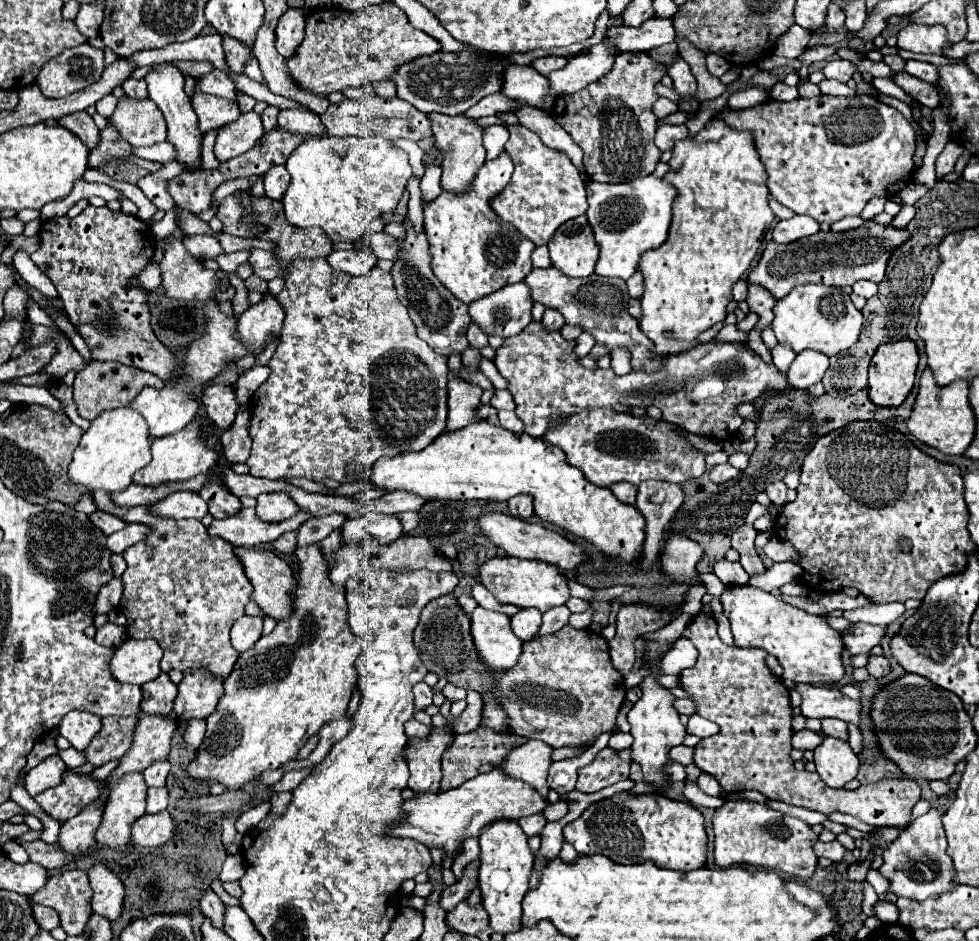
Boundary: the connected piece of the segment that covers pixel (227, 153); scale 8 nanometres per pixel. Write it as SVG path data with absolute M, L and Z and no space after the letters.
M241 114L229 126L223 126L215 140L215 156L219 162L227 162L255 146L255 140L263 134L259 114Z

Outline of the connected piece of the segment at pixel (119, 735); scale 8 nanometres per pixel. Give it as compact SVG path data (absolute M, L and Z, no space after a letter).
M135 716L103 718L103 728L83 750L87 762L99 768L111 760L119 760L119 756L123 756L123 752L127 752L127 748L131 746L131 728L135 728L135 720L137 720Z

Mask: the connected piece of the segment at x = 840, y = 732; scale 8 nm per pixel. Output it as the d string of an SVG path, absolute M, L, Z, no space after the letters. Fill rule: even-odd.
M823 718L821 726L823 726L823 734L841 736L843 740L847 740L847 722L837 720L837 718Z

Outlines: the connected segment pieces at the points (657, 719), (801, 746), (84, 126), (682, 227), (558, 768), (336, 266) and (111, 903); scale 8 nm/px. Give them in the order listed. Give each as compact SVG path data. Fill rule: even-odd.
M643 656L641 658L641 664L645 670L649 670L649 674L639 682L639 688L641 688L641 698L633 704L633 708L629 710L627 714L627 720L631 724L631 734L635 738L633 742L633 760L641 764L643 768L643 774L645 774L645 782L653 782L659 792L665 790L669 786L661 766L667 764L671 758L669 758L669 750L671 746L677 746L683 742L683 736L685 736L685 726L679 722L679 712L675 710L675 696L671 694L669 688L661 686L657 680L663 676L659 672L659 664L661 664L661 658L663 656L657 656L657 658L647 658Z
M799 730L793 734L793 748L797 750L815 750L821 744L821 736L811 730Z
M77 112L77 114L69 114L69 116L63 116L59 118L59 124L67 130L71 130L73 134L77 134L85 146L91 150L91 148L97 148L99 146L99 140L101 140L101 132L99 128L95 126L93 118L87 114L87 112Z
M711 118L701 132L675 144L665 180L677 190L673 202L673 220L667 242L655 250L643 252L639 260L639 270L645 276L645 294L641 298L643 318L639 326L643 334L655 342L653 352L679 354L697 346L695 338L703 330L725 320L725 306L733 298L731 288L757 256L763 234L775 220L775 214L769 208L767 172L759 160L755 138L751 132L739 132L731 128L721 118ZM665 330L673 332L673 336L665 338Z
M612 732L603 733L603 738L599 738L591 748L587 748L587 752L583 752L581 756L575 756L575 758L565 758L565 760L559 760L559 762L553 762L551 768L549 768L549 788L557 790L559 794L563 792L571 792L575 788L575 782L577 782L577 770L581 766L587 766L591 764L591 760L595 758L595 754L599 754L609 738L611 738Z
M333 250L327 262L333 266L333 270L341 270L351 276L363 276L375 266L377 258L371 250Z
M101 862L91 866L87 872L93 888L91 908L95 914L105 916L107 920L115 920L121 914L123 906L123 882Z

